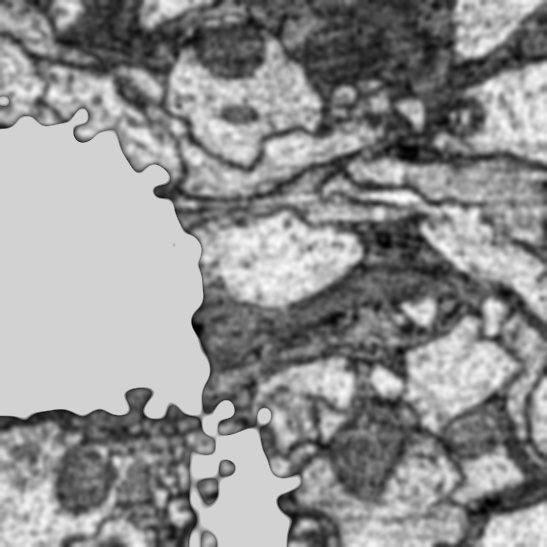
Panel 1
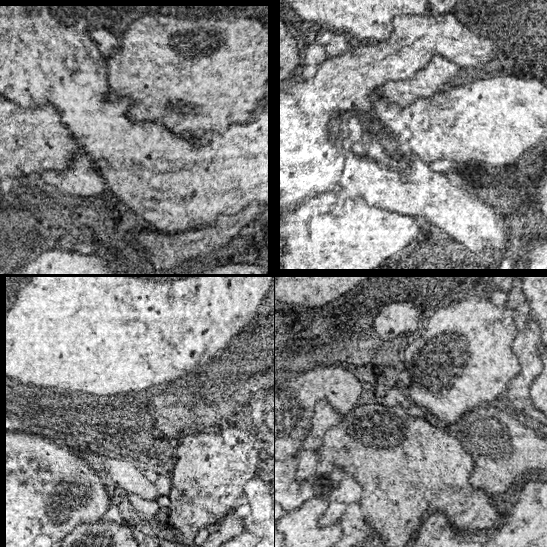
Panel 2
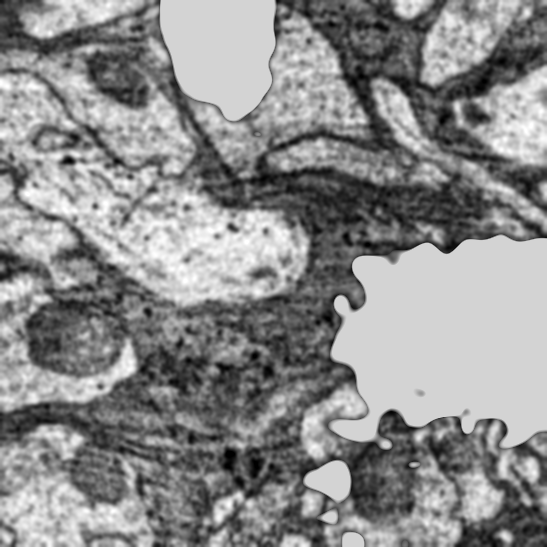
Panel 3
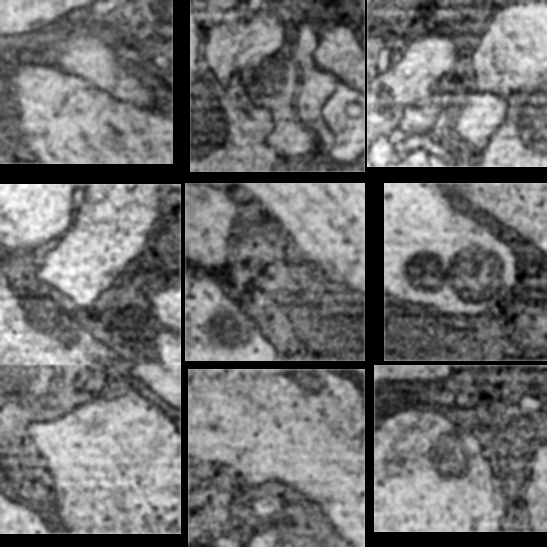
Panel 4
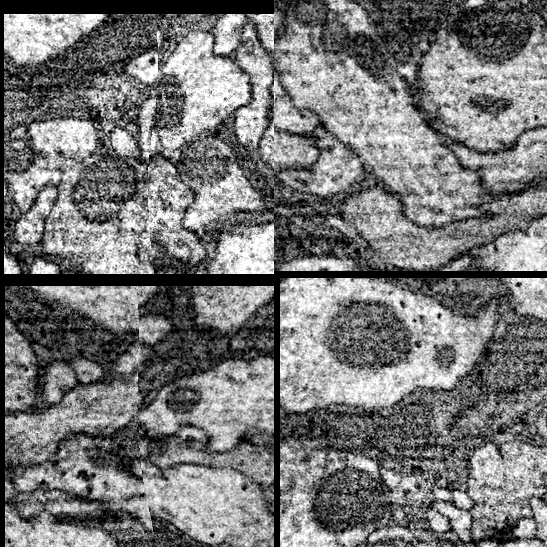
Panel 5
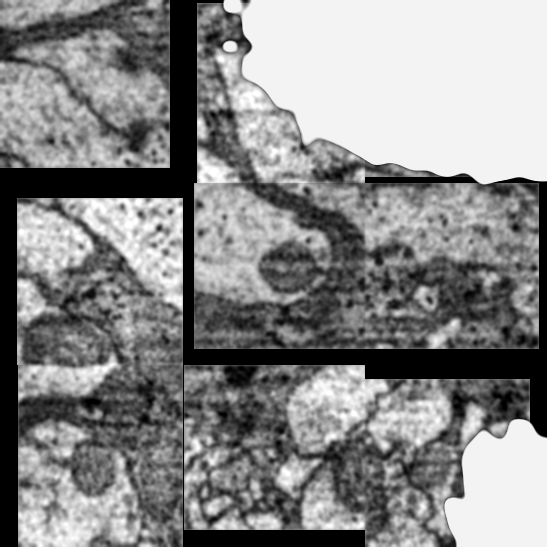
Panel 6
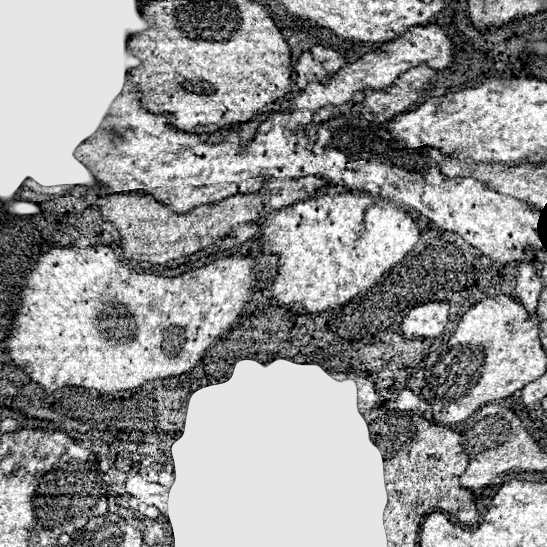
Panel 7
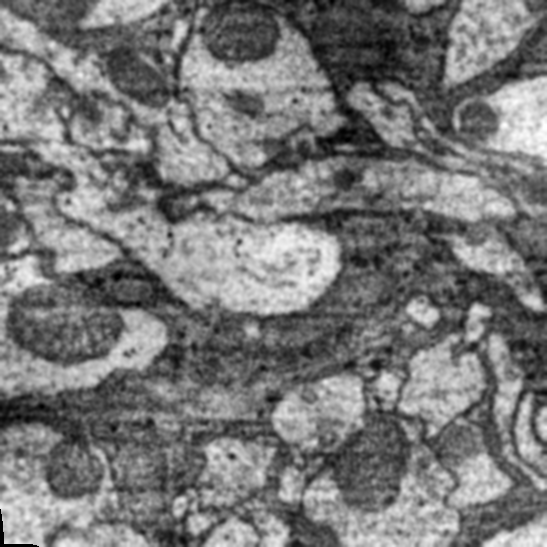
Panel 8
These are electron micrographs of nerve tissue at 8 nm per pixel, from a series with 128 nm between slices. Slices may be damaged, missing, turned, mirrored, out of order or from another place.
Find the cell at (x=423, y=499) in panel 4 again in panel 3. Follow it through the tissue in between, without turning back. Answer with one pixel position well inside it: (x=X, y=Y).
(x=44, y=483)

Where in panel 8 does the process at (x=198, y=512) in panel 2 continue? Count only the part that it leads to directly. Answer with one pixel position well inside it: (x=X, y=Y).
(x=235, y=469)

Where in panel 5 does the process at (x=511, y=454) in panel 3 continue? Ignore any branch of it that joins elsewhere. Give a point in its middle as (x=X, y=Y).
(x=273, y=147)

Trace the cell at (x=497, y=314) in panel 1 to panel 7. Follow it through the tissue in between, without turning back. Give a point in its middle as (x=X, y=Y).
(x=530, y=283)

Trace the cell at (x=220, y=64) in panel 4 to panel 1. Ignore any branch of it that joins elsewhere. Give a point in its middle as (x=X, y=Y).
(x=458, y=373)

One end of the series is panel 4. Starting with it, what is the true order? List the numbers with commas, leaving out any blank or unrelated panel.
4, 6, 3, 8, 1, 5, 7, 2

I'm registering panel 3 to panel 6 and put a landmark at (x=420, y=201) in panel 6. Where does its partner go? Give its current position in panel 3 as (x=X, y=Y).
(x=415, y=204)

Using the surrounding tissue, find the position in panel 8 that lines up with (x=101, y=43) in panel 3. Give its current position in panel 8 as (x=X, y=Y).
(x=124, y=41)

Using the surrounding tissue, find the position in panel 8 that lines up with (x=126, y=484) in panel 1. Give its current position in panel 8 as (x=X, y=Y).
(x=125, y=486)

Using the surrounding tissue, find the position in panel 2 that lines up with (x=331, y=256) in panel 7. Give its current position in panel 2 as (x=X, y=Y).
(x=314, y=258)

